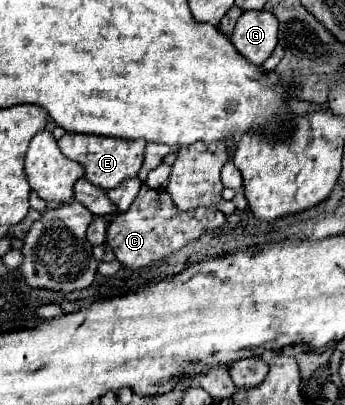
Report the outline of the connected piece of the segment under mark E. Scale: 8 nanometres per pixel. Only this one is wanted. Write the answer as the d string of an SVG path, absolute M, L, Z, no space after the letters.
M65 134L59 140L61 152L83 164L85 168L85 178L105 190L115 188L129 176L137 176L141 162L143 162L143 150L145 150L145 140L113 140L113 138L99 138L99 136L89 136L89 134Z

